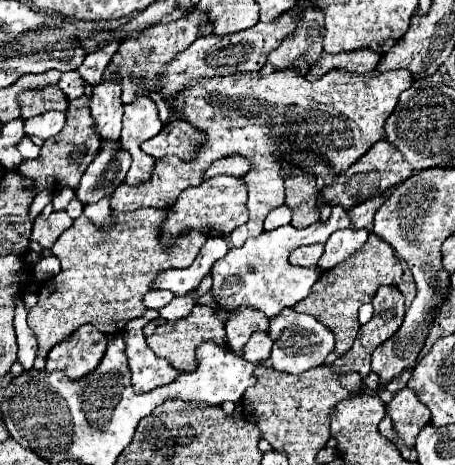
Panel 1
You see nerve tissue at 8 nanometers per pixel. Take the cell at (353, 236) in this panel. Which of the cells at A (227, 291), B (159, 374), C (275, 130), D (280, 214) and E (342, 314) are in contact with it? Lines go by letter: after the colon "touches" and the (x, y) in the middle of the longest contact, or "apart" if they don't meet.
A: touches (335, 232)
B: apart
C: apart
D: apart
E: touches (350, 255)

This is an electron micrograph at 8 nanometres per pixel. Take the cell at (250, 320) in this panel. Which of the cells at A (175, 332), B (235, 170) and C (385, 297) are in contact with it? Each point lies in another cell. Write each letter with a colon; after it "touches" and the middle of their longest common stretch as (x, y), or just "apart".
A: touches (225, 333)
B: apart
C: apart

